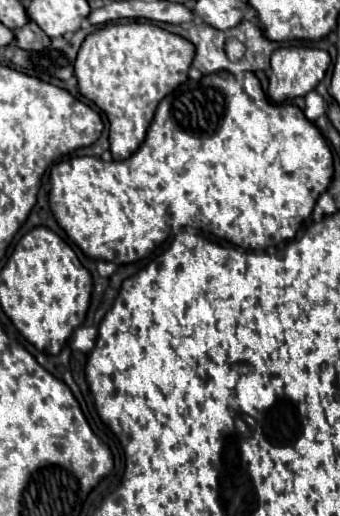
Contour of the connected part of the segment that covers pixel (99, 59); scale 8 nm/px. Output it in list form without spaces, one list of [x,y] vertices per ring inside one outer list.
[[[151,23],[107,25],[105,29],[99,29],[85,37],[75,59],[75,77],[81,95],[93,101],[109,119],[109,151],[113,159],[127,159],[143,143],[159,101],[189,79],[187,71],[191,67],[193,57],[195,47],[187,39],[173,35]]]

